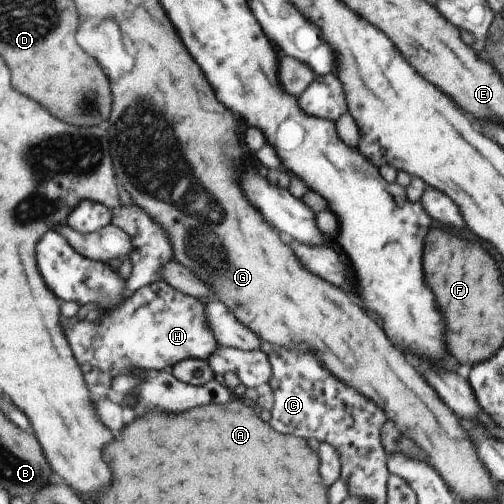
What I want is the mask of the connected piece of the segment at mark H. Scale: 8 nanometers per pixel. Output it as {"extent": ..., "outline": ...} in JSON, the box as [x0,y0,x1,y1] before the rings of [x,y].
{"extent":[63,280,219,396],"outline":[[[163,280],[138,289],[106,313],[91,313],[63,330],[93,396],[105,396],[115,376],[133,371],[166,371],[189,358],[205,361],[219,347],[204,322],[204,301],[174,290]]]}

